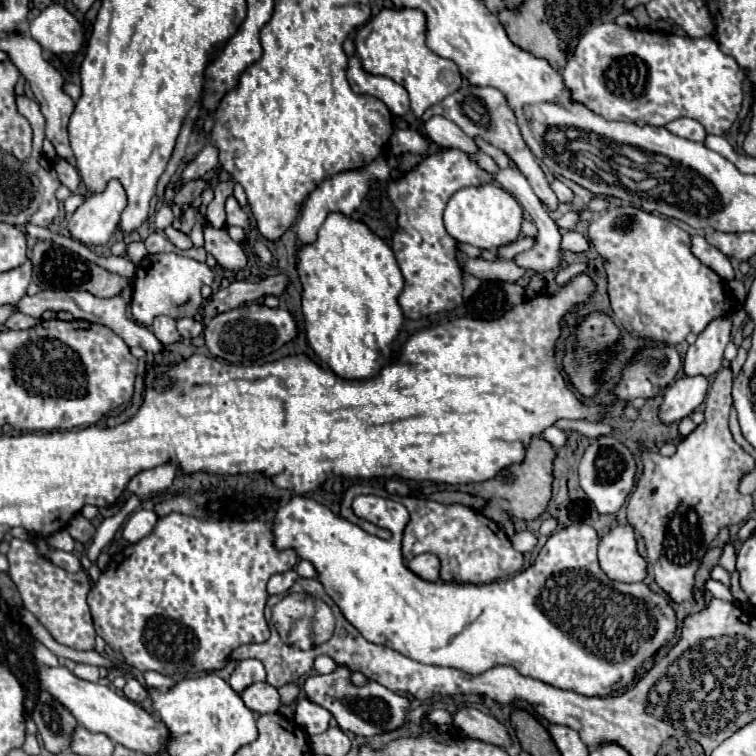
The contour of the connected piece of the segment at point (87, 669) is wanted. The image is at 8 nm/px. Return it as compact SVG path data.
M76 664L74 674L76 674L78 678L82 678L82 680L98 682L98 668L96 668L96 666L90 666L90 664Z

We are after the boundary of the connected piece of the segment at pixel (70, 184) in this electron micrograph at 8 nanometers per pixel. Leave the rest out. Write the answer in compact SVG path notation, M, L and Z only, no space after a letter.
M58 158L58 160L56 160L56 172L58 172L60 182L62 182L70 192L74 192L74 190L78 188L80 178L78 178L78 172L76 172L76 168L74 168L72 164L68 164L68 162L64 162L62 158Z

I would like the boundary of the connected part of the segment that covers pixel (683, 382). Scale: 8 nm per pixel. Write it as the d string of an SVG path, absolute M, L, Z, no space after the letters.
M682 376L674 380L664 392L664 400L658 410L660 422L672 424L690 416L704 402L708 384L710 380L704 376L694 376L694 378Z

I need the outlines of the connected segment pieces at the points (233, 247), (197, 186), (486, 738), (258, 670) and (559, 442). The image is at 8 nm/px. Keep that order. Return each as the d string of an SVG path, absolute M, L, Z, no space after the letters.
M204 222L204 250L226 270L242 270L246 266L242 246L234 242L224 228L214 228L210 222Z
M202 179L191 180L184 184L176 193L174 202L178 205L191 204L194 199L201 195L207 186L208 182Z
M468 708L466 712L456 712L454 726L466 738L476 738L476 740L504 746L504 748L510 746L510 736L508 736L506 728L496 718L484 714L476 708Z
M248 658L248 660L240 660L236 670L232 672L230 676L230 686L240 692L244 690L246 686L250 686L252 682L260 682L260 680L266 680L266 670L264 670L264 664L260 660L254 660L254 658Z
M556 426L546 428L546 430L542 432L542 438L544 438L544 440L548 440L554 448L560 448L560 446L564 446L564 444L566 444L566 434L564 434L562 430L558 430Z

